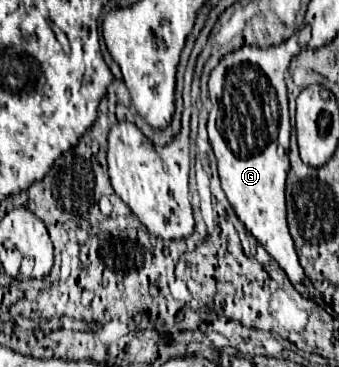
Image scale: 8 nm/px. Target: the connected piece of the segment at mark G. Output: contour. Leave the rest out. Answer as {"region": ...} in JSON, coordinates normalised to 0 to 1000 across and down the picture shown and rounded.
{"region":[[[858,98],[823,125],[799,131],[752,131],[752,125],[717,125],[681,147],[670,147],[646,180],[622,196],[617,213],[617,267],[622,267],[622,305],[611,354],[622,371],[622,398],[640,425],[646,447],[646,480],[652,480],[652,512],[687,561],[699,594],[723,610],[723,621],[758,649],[758,659],[794,687],[794,698],[847,741],[858,774],[876,796],[894,807],[900,790],[923,801],[923,812],[947,820],[938,793],[906,768],[906,752],[894,747],[894,730],[882,719],[864,649],[847,621],[847,561],[841,542],[841,510],[847,469],[853,469],[853,371],[858,371],[858,338],[853,338],[853,305],[847,305],[847,232],[841,207],[858,158],[876,147],[876,98]]]}

